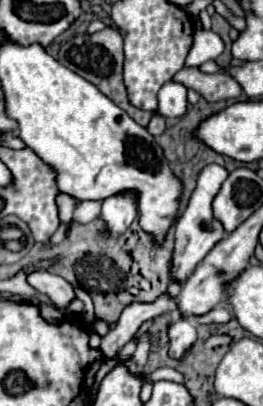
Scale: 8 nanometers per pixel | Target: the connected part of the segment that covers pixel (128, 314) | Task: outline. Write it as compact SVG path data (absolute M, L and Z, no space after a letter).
M168 293L162 294L152 304L138 304L138 302L130 304L122 312L118 324L102 338L100 350L102 350L104 358L114 358L136 336L136 332L140 330L140 326L146 320L152 320L152 318L164 314L166 310L176 310L176 300L171 298Z

